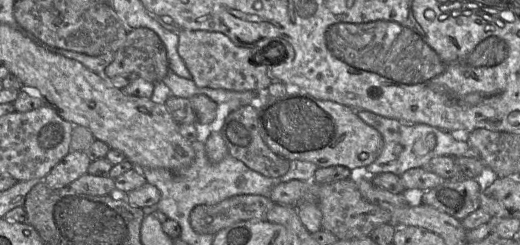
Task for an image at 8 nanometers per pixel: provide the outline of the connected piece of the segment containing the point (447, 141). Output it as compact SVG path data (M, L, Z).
M366 110L355 111L363 122L376 129L383 138L383 149L380 155L363 170L363 175L368 177L374 177L385 172L390 172L400 177L407 170L422 167L437 156L448 155L455 158L470 155L470 147L467 140L456 140L448 131L427 124L404 123Z

